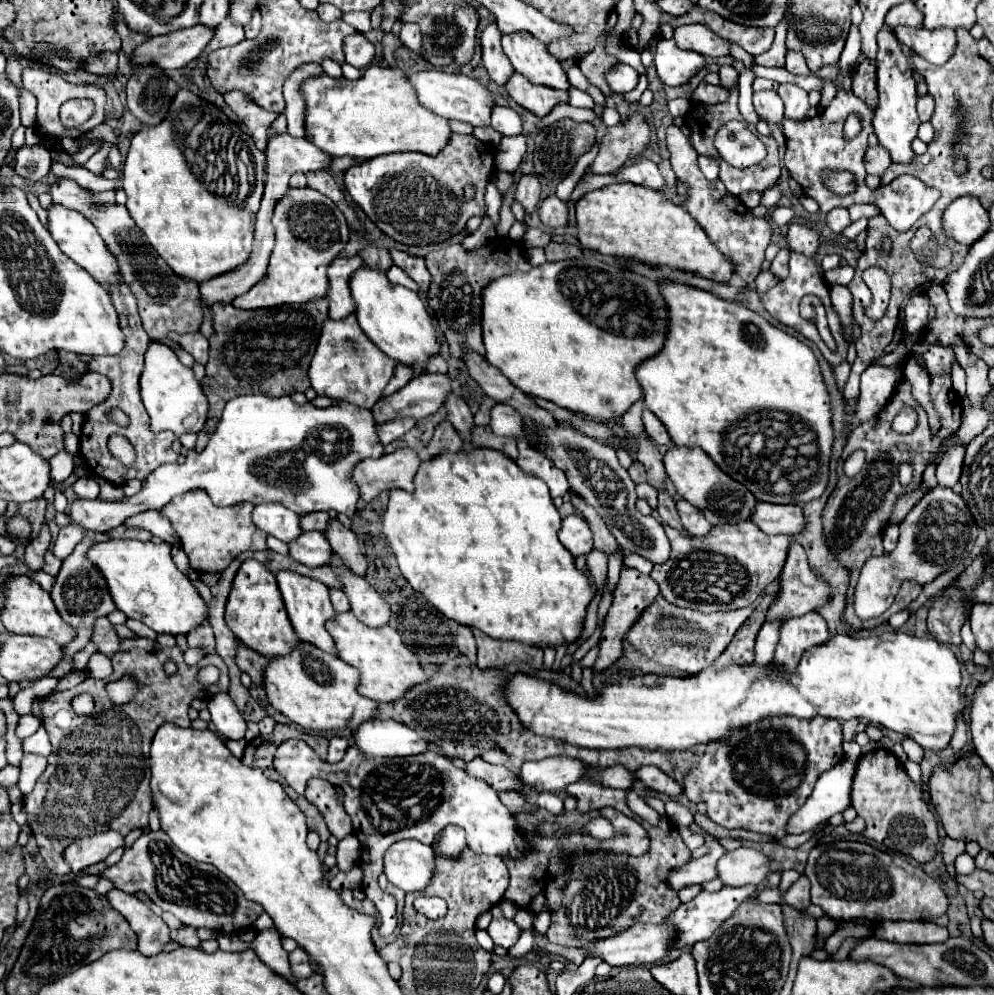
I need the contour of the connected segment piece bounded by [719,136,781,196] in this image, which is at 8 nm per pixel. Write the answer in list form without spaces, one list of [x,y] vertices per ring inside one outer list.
[[[761,136],[761,142],[767,148],[767,156],[747,168],[733,168],[725,160],[721,162],[719,178],[723,180],[725,188],[733,194],[739,196],[741,192],[757,190],[763,192],[771,186],[777,184],[777,178],[781,176],[781,164],[779,164],[779,152],[777,152],[777,142],[775,138]]]

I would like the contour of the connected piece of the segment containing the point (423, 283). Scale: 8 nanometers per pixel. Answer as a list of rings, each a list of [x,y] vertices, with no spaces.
[[[391,250],[391,256],[393,256],[395,266],[399,266],[409,278],[413,278],[419,284],[421,292],[427,294],[429,282],[431,282],[431,274],[429,274],[429,270],[425,266],[425,260],[417,258],[417,256],[409,256],[409,254],[399,252],[399,250]]]

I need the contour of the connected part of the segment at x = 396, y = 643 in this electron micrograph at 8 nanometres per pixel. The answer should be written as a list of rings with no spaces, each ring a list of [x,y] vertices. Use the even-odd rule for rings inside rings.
[[[343,612],[327,622],[327,632],[337,644],[339,658],[361,670],[361,684],[357,690],[365,698],[371,698],[375,702],[393,702],[405,696],[409,688],[415,688],[417,684],[425,684],[425,680],[429,680],[415,652],[403,644],[399,632],[391,626],[369,628],[359,622],[353,612]]]

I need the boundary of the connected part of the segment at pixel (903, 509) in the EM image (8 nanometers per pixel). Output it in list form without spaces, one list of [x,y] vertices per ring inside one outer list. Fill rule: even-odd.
[[[921,482],[917,490],[909,492],[909,496],[901,496],[901,500],[897,500],[897,508],[893,508],[893,516],[889,518],[889,524],[899,524],[909,514],[913,504],[917,504],[917,500],[921,500],[925,490],[929,490],[929,486],[925,482]]]

